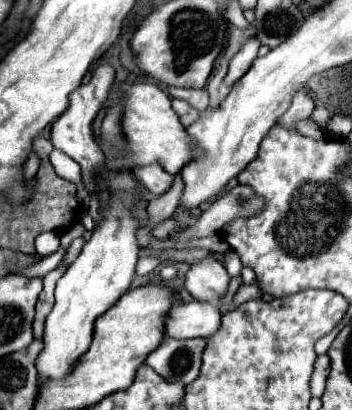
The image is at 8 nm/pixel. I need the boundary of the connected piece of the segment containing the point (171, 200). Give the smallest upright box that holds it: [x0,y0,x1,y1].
[148,175,184,229]

